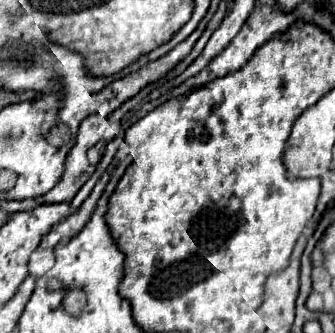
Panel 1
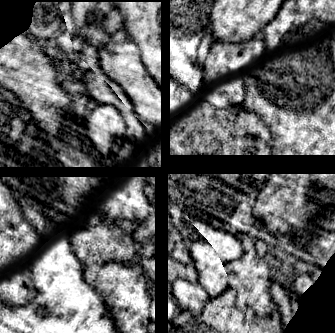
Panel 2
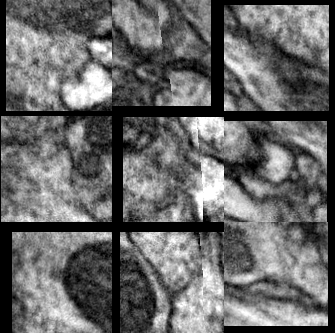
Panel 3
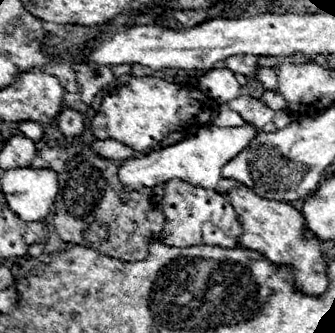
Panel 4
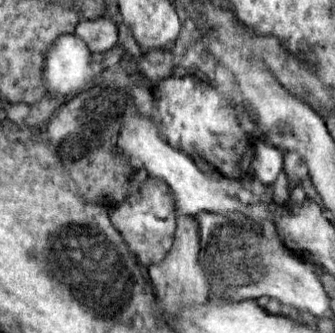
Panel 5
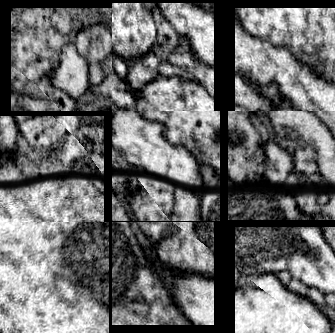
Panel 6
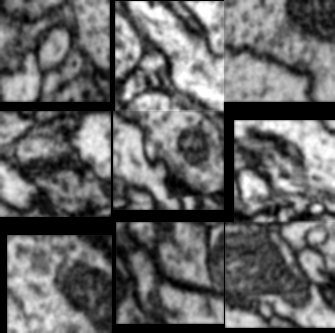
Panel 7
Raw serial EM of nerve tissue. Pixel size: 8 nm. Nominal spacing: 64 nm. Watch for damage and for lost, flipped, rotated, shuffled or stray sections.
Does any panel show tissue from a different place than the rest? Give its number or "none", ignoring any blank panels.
1

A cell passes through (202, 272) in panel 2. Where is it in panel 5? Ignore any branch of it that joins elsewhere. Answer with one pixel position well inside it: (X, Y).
(69, 59)

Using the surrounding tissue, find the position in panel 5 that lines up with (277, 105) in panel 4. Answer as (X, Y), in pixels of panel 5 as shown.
(280, 222)

